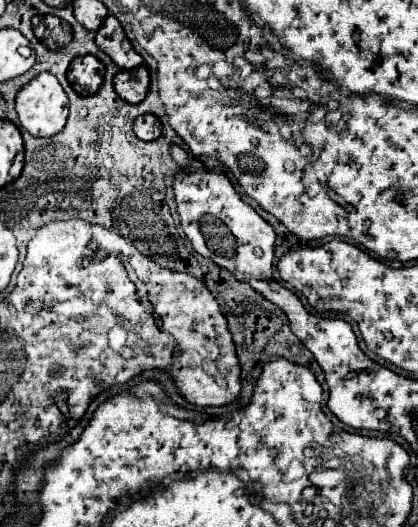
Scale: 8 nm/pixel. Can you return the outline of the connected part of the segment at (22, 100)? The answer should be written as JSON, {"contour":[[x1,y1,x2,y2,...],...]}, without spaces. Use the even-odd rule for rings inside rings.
{"contour":[[42,72,16,96,20,124,32,134,50,138,58,134,68,118,68,98,54,74]]}

